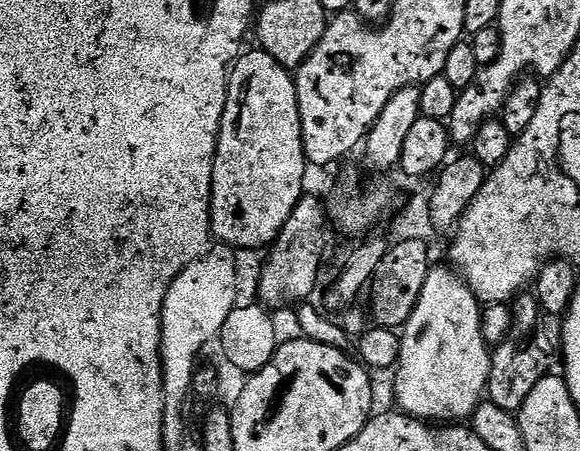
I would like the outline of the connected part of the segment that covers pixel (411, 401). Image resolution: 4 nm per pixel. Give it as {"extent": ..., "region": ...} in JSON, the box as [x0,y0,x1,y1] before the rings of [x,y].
{"extent":[394,268,491,423],"region":[[[431,268],[428,279],[420,291],[420,299],[401,330],[402,346],[394,377],[394,393],[398,396],[397,408],[427,423],[462,423],[473,418],[476,407],[481,405],[490,378],[491,346],[482,334],[483,306],[453,268]]]}

